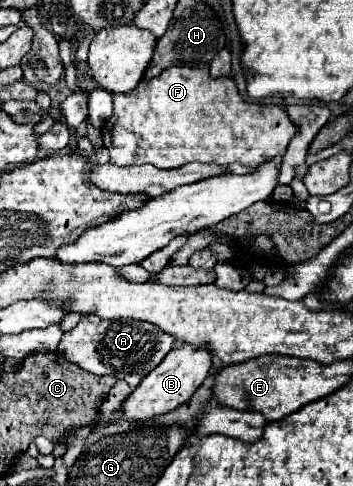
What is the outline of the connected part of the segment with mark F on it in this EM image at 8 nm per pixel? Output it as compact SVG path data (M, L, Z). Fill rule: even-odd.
M209 65L169 67L159 77L141 81L131 93L113 95L113 117L105 123L105 147L113 165L151 163L177 169L191 161L257 167L283 155L295 135L279 105L245 101L231 77L211 77Z

